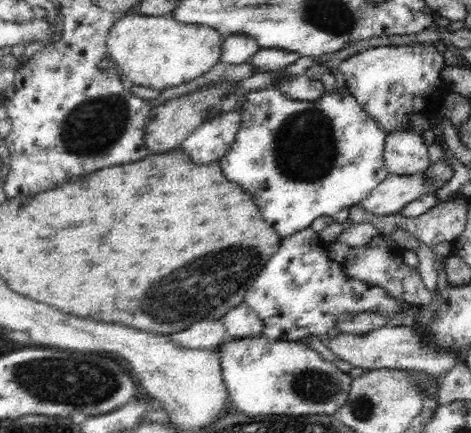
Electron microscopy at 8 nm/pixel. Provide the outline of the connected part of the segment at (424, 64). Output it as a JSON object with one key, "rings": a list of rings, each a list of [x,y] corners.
{"rings":[[[403,43],[400,46],[386,45],[376,46],[364,50],[344,60],[338,67],[346,81],[345,93],[350,94],[353,99],[360,103],[366,115],[376,120],[382,132],[390,135],[394,132],[406,132],[412,130],[412,123],[408,114],[424,113],[429,110],[437,111],[443,101],[444,93],[448,90],[446,83],[440,80],[440,70],[450,63],[450,58],[440,54],[433,44],[412,44]]]}

